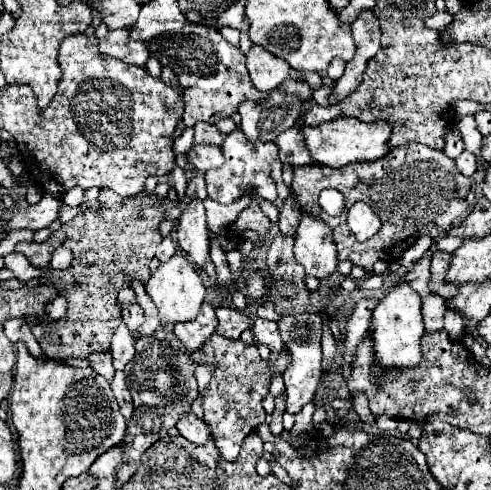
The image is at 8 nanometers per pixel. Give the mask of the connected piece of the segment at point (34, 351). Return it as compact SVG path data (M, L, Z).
M18 318L6 320L4 322L4 334L8 336L10 342L24 342L26 348L28 348L28 352L32 356L36 356L36 358L44 356L42 350L40 350L40 346L38 346L38 342L36 342L36 338L30 332L30 326L26 324L26 320L18 320Z

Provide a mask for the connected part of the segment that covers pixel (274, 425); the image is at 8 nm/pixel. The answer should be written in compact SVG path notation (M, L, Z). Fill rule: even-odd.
M278 398L276 400L276 410L272 412L272 422L270 422L270 430L272 430L272 434L278 438L280 434L282 434L282 430L284 430L284 426L282 426L282 414L284 414L284 398Z

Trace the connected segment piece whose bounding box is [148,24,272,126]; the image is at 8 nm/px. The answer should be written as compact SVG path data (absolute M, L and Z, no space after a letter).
M188 24L180 32L166 32L148 42L150 52L156 54L162 66L170 66L178 76L180 86L184 88L184 120L186 126L196 122L216 122L216 118L228 118L238 110L238 104L244 100L260 100L272 92L262 94L250 84L246 70L246 54L238 46L230 46L220 34L220 30Z

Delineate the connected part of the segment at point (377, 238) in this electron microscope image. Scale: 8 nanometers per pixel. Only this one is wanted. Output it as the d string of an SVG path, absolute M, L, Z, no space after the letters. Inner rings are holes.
M412 142L410 146L398 146L376 162L356 162L342 168L296 166L292 182L304 214L322 218L332 228L332 238L338 248L338 260L350 260L352 264L362 266L368 276L372 274L372 266L378 260L384 260L388 264L398 262L420 236L438 240L446 236L454 226L462 224L462 216L466 216L468 210L466 194L470 186L470 178L458 172L452 158L448 158L442 150L434 150L418 142ZM324 188L336 188L344 194L346 208L340 216L328 216L326 212L320 214L322 208L318 206L318 194ZM360 200L366 202L382 220L380 232L376 232L366 242L358 242L346 226L348 208Z

